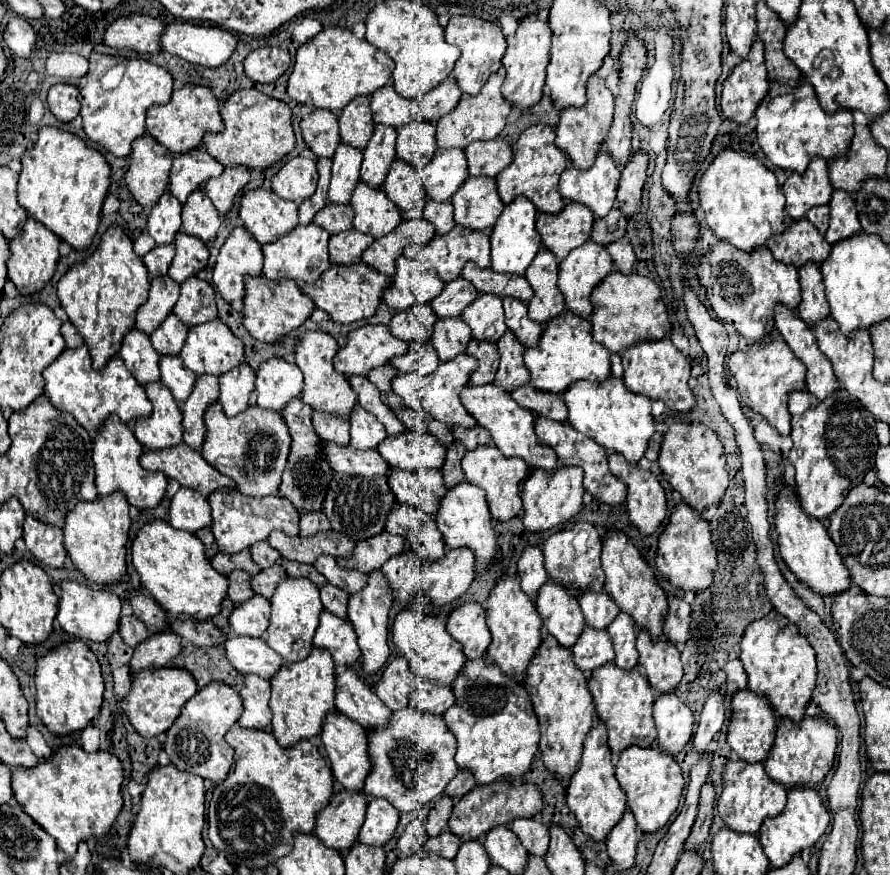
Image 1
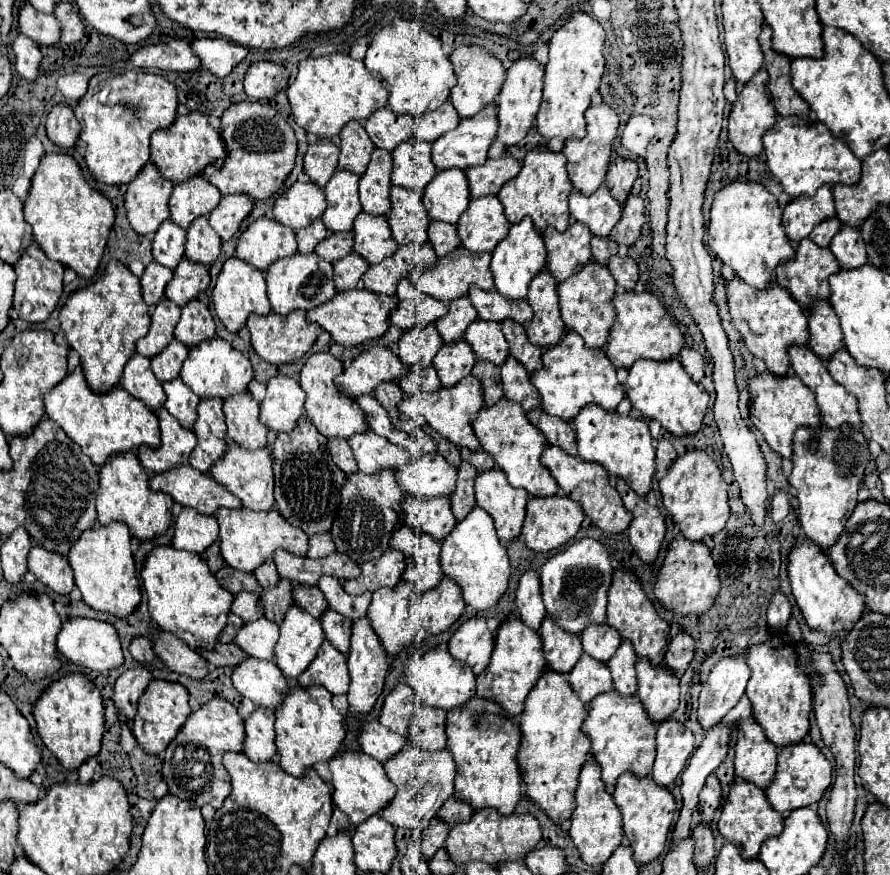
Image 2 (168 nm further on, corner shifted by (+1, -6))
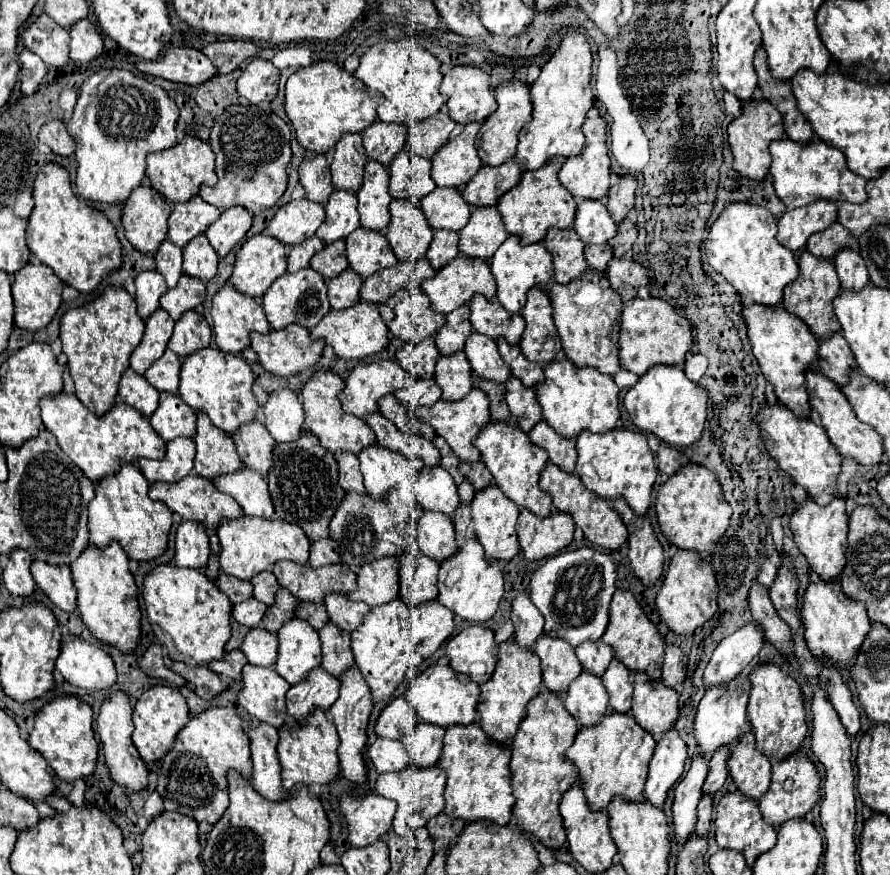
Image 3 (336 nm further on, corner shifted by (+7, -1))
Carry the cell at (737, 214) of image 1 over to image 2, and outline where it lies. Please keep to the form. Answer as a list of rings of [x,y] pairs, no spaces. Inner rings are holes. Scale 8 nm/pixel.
[[[730,181],[716,191],[710,207],[706,241],[710,249],[748,285],[762,289],[774,281],[774,269],[780,261],[794,257],[794,247],[782,227],[782,207],[766,185],[756,181]]]

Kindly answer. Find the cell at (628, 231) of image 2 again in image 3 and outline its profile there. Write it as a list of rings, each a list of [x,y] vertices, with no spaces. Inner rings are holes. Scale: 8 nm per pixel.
[[[628,218],[622,224],[618,224],[618,234],[608,242],[614,248],[614,256],[622,258],[634,246],[636,236],[638,236],[638,230]]]

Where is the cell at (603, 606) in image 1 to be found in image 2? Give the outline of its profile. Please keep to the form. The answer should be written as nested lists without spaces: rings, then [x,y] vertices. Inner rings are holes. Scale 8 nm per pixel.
[[[588,623],[588,627],[580,633],[584,651],[598,661],[608,661],[620,645],[620,633],[606,623]]]

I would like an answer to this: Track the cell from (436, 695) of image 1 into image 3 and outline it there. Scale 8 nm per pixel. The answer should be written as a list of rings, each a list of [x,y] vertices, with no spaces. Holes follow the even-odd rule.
[[[418,722],[416,730],[404,738],[404,746],[412,754],[412,764],[418,768],[436,766],[442,752],[442,738],[444,738],[442,728]]]

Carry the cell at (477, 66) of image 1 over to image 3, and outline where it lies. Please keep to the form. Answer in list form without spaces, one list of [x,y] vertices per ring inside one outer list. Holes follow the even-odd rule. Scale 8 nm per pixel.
[[[456,66],[446,72],[440,92],[448,96],[448,114],[458,124],[484,122],[496,110],[490,76],[472,66]]]

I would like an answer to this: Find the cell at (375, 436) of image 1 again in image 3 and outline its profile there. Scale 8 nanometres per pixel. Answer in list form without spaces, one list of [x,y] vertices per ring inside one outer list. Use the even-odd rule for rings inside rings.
[[[378,444],[364,448],[358,454],[358,460],[362,466],[366,492],[374,500],[384,500],[390,490],[398,488],[404,482],[414,484],[414,478],[422,470],[420,462],[412,462],[404,454],[386,450]]]

